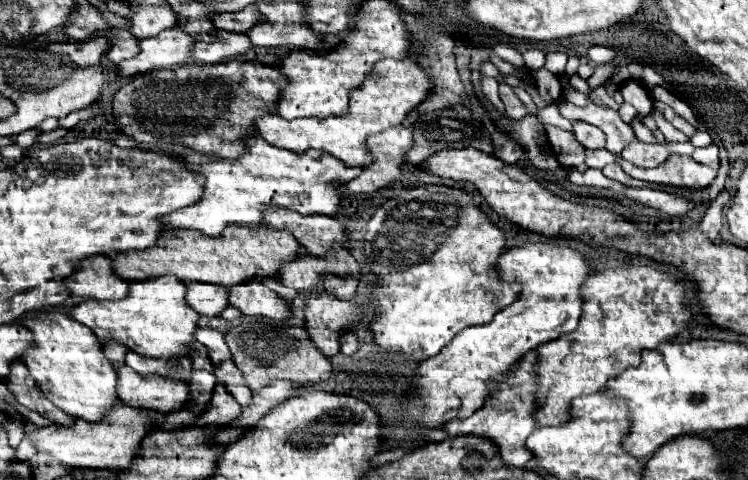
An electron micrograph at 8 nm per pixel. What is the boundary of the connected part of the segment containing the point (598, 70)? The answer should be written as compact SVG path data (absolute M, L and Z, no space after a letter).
M609 65L597 66L594 70L594 74L587 80L589 84L589 91L586 95L589 95L592 89L600 85L604 85L613 75L614 67Z

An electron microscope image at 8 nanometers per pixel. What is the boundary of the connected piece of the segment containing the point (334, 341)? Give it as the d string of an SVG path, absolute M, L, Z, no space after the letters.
M330 294L308 298L304 302L304 328L314 346L328 358L340 352L338 336L360 322L364 314L350 302L338 300Z

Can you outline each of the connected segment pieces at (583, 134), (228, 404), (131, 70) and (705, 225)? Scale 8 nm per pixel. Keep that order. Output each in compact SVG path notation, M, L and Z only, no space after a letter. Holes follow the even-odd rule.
M574 122L574 136L576 140L584 146L584 148L590 148L590 150L596 150L596 148L604 148L606 139L605 134L592 126L592 124L586 124L586 122Z
M224 386L214 388L210 404L200 412L202 416L194 426L210 426L210 424L228 424L240 414L240 404L224 390Z
M178 27L170 28L160 32L152 38L140 38L140 54L136 54L130 60L122 60L116 66L116 74L122 78L146 74L155 69L170 69L175 65L181 66L187 63L189 53L194 41ZM160 38L172 38L160 42ZM184 42L184 44L182 44ZM188 44L188 46L186 46Z
M720 192L718 194L718 198L710 204L710 208L708 208L708 212L706 212L706 216L702 218L702 222L700 222L700 228L702 228L702 232L708 236L708 240L712 242L720 242L720 226L722 226L722 210L724 210L724 206L728 204L732 200L732 194L728 194L728 192Z

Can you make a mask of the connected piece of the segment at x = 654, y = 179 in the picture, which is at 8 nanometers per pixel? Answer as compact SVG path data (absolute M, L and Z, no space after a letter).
M670 156L656 168L644 170L630 162L620 162L622 170L644 182L652 184L666 184L666 186L680 186L680 188L700 188L714 180L716 170L694 162L690 156Z

